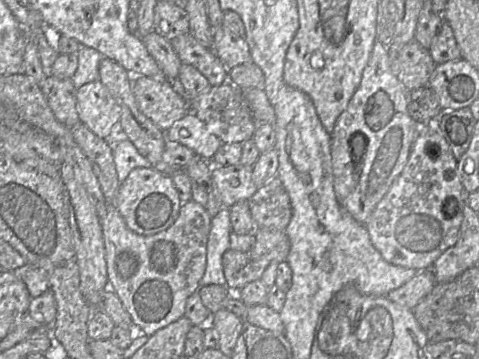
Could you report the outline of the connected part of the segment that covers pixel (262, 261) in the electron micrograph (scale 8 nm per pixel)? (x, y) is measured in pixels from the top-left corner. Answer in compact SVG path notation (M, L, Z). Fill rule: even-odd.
M254 230L255 243L246 252L229 249L222 256L226 287L238 292L246 284L261 279L271 263L286 262L290 241L285 230Z

